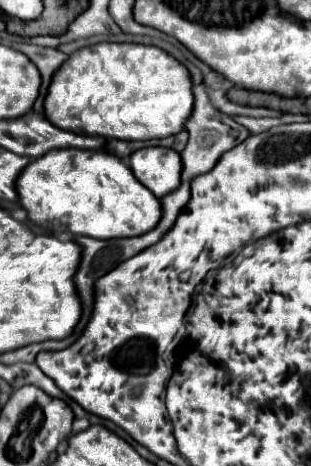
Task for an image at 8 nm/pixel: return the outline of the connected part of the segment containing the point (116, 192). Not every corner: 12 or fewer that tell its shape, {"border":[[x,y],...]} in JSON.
{"border":[[52,149],[16,191],[32,223],[142,235],[160,201],[102,149]]}

